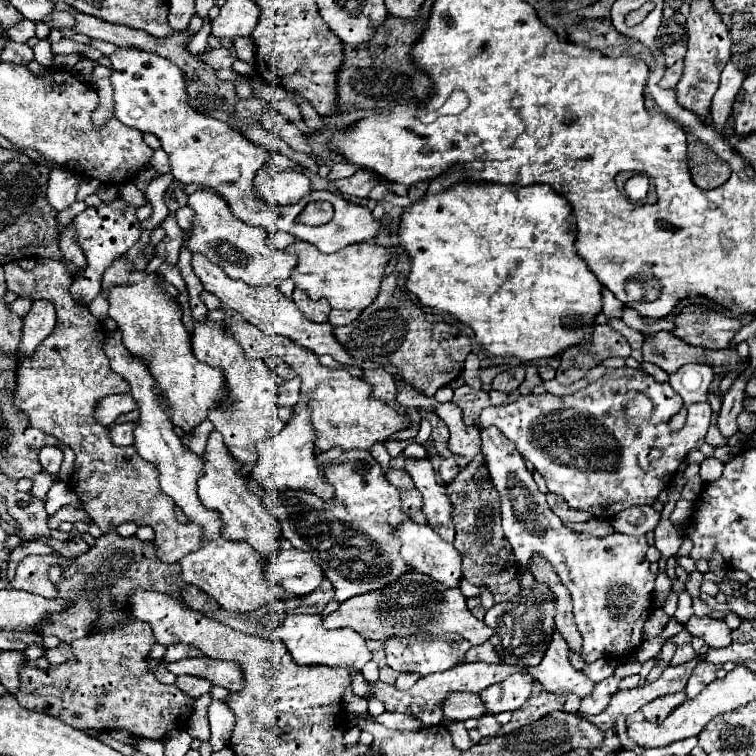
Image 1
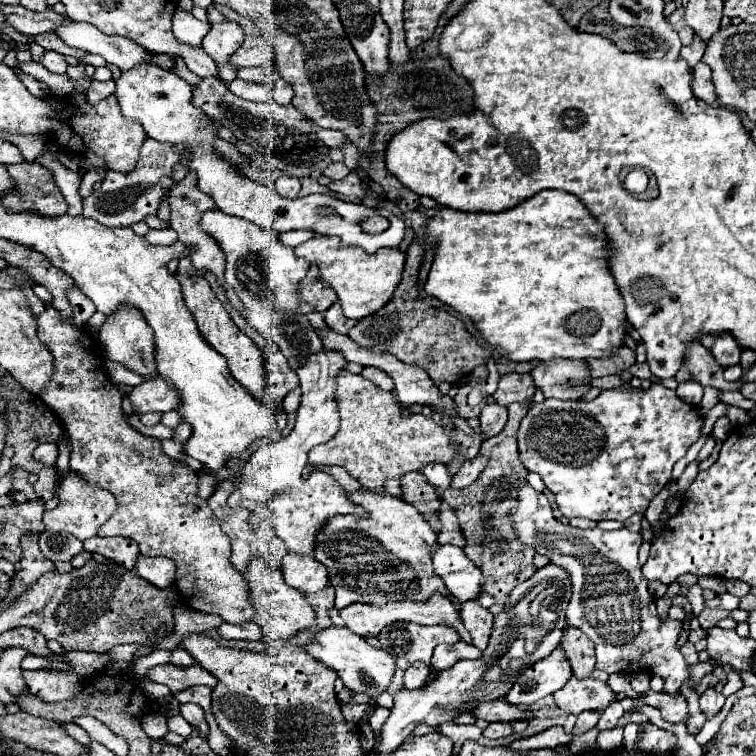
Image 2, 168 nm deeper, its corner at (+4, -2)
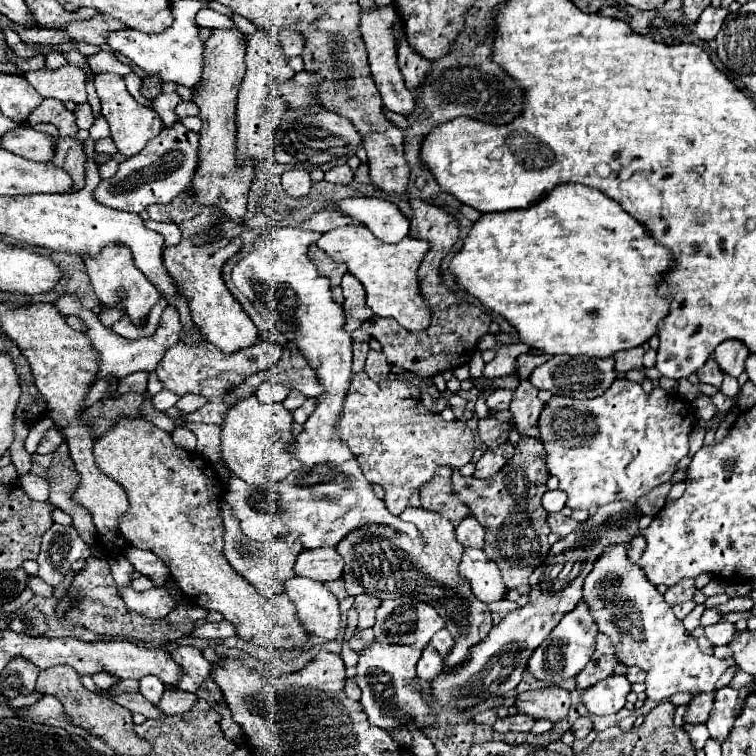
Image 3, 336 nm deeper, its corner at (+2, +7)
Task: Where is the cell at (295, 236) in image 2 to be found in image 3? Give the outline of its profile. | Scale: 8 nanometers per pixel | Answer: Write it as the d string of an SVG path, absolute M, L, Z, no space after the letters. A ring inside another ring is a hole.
M329 209L329 211L323 211L323 213L315 213L311 219L301 223L301 229L327 233L331 229L337 229L337 227L343 227L343 225L349 225L349 223L353 223L353 217L349 217L349 215L345 215L337 209Z

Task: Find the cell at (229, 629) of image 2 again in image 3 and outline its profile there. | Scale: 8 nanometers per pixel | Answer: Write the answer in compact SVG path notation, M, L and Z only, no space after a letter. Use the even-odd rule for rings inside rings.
M221 621L221 623L205 623L201 627L193 627L191 637L197 637L197 639L225 639L225 637L233 637L235 635L235 627L227 621Z

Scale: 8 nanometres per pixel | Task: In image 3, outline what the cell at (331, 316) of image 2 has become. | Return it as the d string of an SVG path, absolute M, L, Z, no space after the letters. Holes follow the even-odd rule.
M345 273L341 281L341 289L345 295L345 303L343 303L345 319L347 319L345 329L351 333L359 329L367 319L371 319L373 313L365 303L365 289L357 277L353 277L351 273Z

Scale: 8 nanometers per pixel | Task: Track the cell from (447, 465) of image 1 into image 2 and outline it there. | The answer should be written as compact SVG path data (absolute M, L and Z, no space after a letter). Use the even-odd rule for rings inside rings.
M475 456L473 460L465 460L459 468L457 474L453 474L451 478L451 488L465 488L469 484L473 484L477 480L477 474L481 474L481 470L485 468L485 456Z

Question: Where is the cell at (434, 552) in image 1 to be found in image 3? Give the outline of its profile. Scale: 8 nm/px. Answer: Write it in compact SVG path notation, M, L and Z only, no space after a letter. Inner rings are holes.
M465 549L459 573L467 577L475 597L481 599L483 603L505 599L507 587L503 583L501 571L497 563L487 559L487 555L481 549Z

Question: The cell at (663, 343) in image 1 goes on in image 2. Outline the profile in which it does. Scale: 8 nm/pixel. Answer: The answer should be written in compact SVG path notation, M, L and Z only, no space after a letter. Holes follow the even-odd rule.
M689 342L685 360L683 360L681 370L677 372L675 378L677 378L677 382L697 380L703 386L713 386L713 388L719 388L720 391L735 391L743 385L743 376L750 369L743 370L741 380L728 382L723 378L723 368L715 362L711 350L703 348L699 342Z

